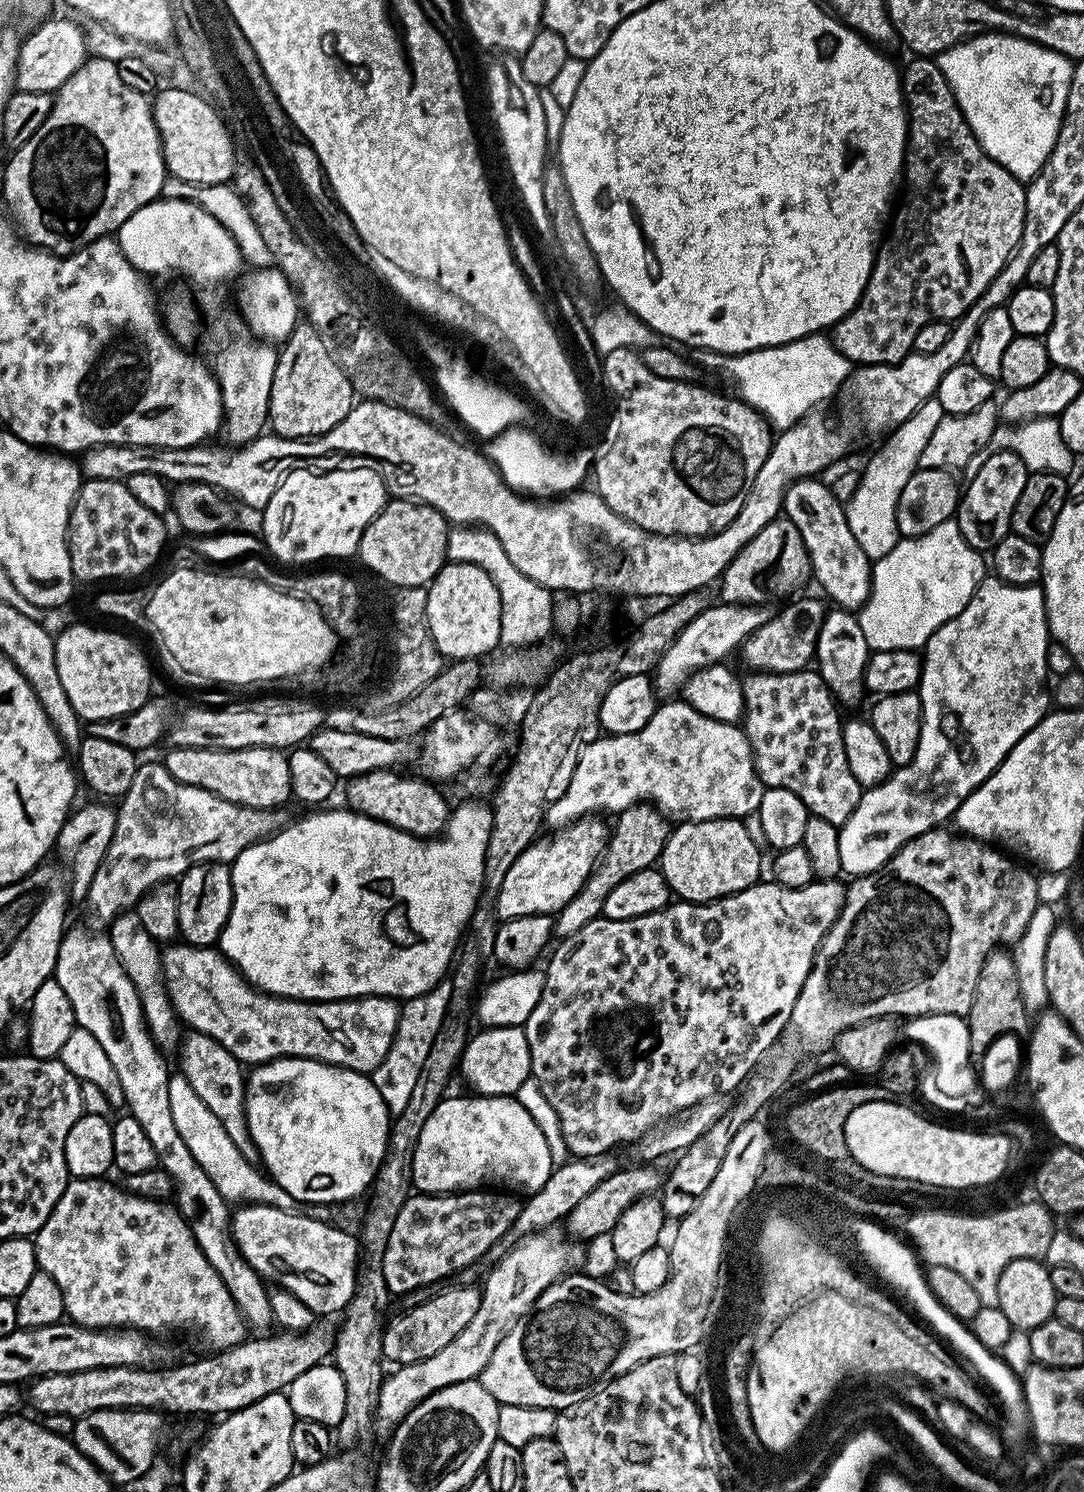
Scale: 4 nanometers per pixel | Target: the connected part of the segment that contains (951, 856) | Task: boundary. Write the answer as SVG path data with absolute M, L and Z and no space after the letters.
M937 826L928 832L918 834L910 842L906 842L876 872L855 877L845 887L844 905L830 930L816 947L816 957L810 966L810 974L806 974L806 982L802 986L802 994L798 994L798 1002L794 1002L794 1014L790 1025L790 1036L797 1040L806 1051L816 1048L833 1047L836 1037L841 1036L847 1028L858 1026L867 1020L879 1016L893 1018L911 1018L914 1016L933 1016L934 1014L950 1014L967 1017L970 1002L974 1002L974 986L978 986L978 974L982 971L982 962L986 962L986 954L990 954L997 946L1012 946L1026 930L1026 922L1030 922L1030 914L1034 914L1038 898L1037 877L1031 876L1024 868L1016 868L1016 864L1008 856L999 852L999 847L982 840L973 840L971 836L955 834L951 836L947 827Z

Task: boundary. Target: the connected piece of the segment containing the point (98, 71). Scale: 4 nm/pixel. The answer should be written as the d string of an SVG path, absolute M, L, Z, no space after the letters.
M96 56L85 60L81 68L74 70L74 74L70 74L70 78L66 78L64 85L54 93L52 109L50 114L46 114L46 122L42 122L42 126L38 126L38 130L34 130L34 134L30 134L28 141L22 147L15 149L11 155L8 165L4 168L4 204L8 207L7 215L17 233L27 243L43 248L45 252L52 252L55 256L70 256L79 248L86 247L90 242L103 240L109 234L116 233L122 226L122 222L126 222L126 218L130 218L130 214L134 214L134 210L146 206L163 193L166 181L163 146L158 126L155 125L153 105L150 103L149 97L139 93L138 90L132 90L130 86L126 86L125 82L122 82L116 62Z

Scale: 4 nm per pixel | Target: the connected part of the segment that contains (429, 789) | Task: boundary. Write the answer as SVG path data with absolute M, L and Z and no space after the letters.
M384 768L351 777L346 788L347 807L410 833L417 839L431 839L441 835L447 829L451 807L438 792L439 787L423 779L404 778L400 774Z

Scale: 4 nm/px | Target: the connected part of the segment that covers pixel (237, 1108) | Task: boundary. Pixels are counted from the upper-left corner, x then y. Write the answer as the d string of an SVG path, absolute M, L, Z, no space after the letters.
M195 1030L189 1031L181 1039L178 1055L180 1055L179 1075L184 1076L186 1082L190 1082L190 1087L194 1089L194 1094L198 1094L198 1098L202 1098L206 1110L210 1110L214 1118L222 1122L222 1130L230 1134L230 1142L238 1146L242 1158L253 1162L259 1161L260 1151L250 1138L244 1109L245 1065L241 1064L238 1058L234 1058L234 1054L230 1054L230 1050L222 1046L222 1042Z

